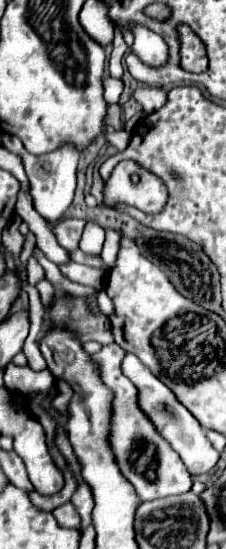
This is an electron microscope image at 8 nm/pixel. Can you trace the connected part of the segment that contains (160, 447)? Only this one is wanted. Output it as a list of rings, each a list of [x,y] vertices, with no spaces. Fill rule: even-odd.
[[[115,341],[102,346],[98,353],[92,355],[93,360],[99,363],[101,377],[105,379],[105,383],[109,383],[109,387],[117,395],[117,399],[113,399],[115,413],[113,413],[111,447],[121,467],[121,473],[135,487],[141,501],[153,501],[153,499],[161,499],[169,495],[187,493],[191,489],[191,475],[183,467],[181,457],[173,453],[173,449],[157,435],[157,431],[149,425],[149,419],[145,419],[145,413],[137,407],[137,389],[121,370],[124,355],[125,350]]]

